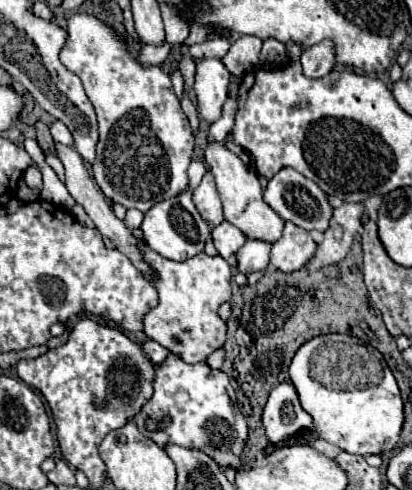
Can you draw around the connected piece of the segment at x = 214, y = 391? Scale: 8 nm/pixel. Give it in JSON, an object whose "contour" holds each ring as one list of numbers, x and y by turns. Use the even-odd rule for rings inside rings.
{"contour":[[169,354,165,366,155,366,155,370,155,394,143,406,141,414,137,414,137,428,153,438,159,446,173,442,185,448,199,448,217,460,221,468,227,464,237,468,247,440,247,422,235,406,235,390,231,388,229,378,221,370,211,370,207,364,185,364,173,354],[147,418,157,422,159,428,147,430],[163,422,169,424,161,426]]}

